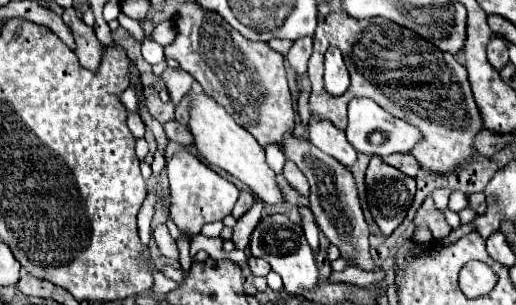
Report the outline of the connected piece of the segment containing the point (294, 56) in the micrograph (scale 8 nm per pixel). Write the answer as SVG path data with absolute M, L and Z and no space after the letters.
M298 38L292 48L288 50L286 58L290 66L296 70L296 74L304 74L308 68L308 58L312 54L312 38Z

